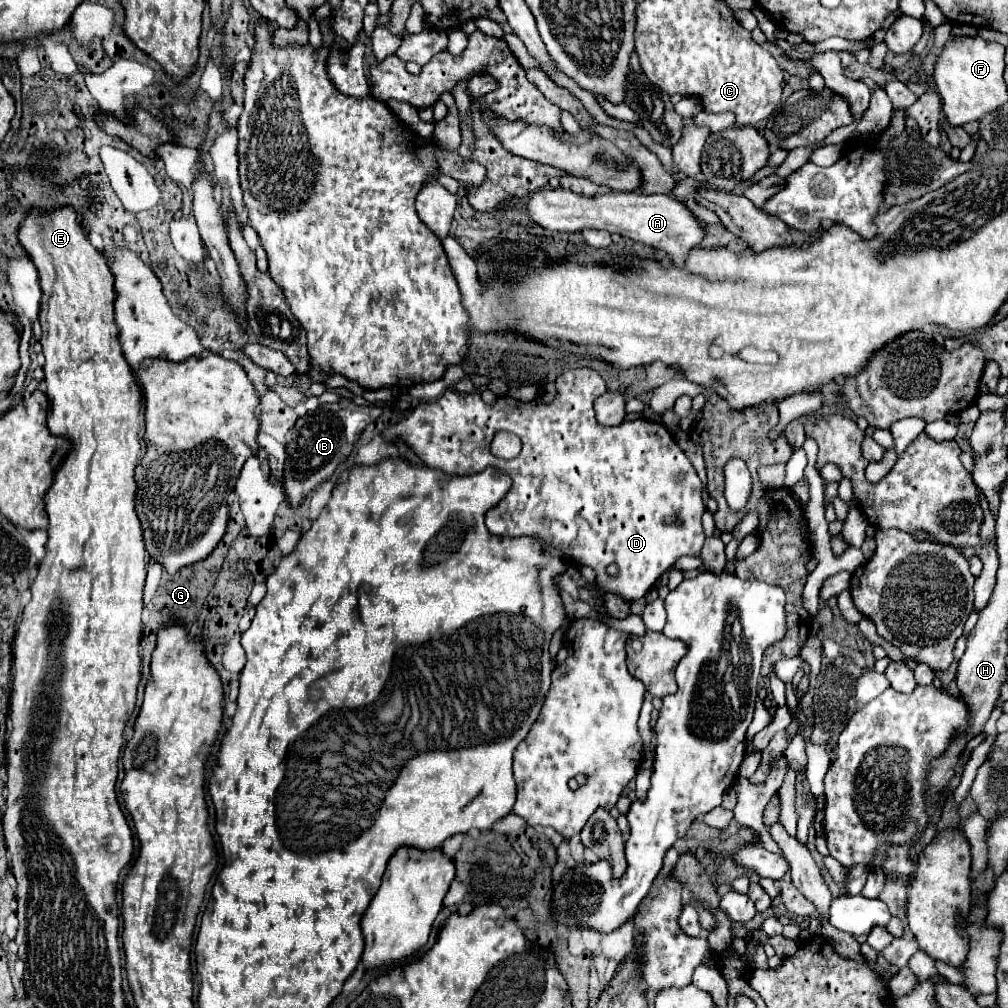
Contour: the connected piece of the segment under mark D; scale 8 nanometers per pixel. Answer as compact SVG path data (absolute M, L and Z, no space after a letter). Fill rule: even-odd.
M574 368L574 370L564 370L558 378L556 378L556 390L558 390L558 396L550 402L550 404L544 404L540 398L532 400L532 402L522 402L522 400L516 400L516 398L510 398L510 396L500 396L498 398L498 404L494 406L486 406L482 400L480 400L480 394L478 392L472 392L472 394L458 394L454 390L446 390L444 396L440 396L436 402L422 402L418 404L416 408L412 408L406 418L394 426L388 426L386 430L382 430L382 438L396 444L398 440L406 442L414 454L428 466L428 468L436 468L436 470L442 470L446 474L452 474L452 476L470 476L470 474L476 474L476 472L482 472L486 468L496 468L496 470L502 470L506 472L510 478L512 478L512 488L510 492L506 494L504 500L500 500L494 508L490 508L484 516L484 522L486 522L486 528L490 534L498 534L498 536L532 536L532 538L538 538L538 540L548 540L548 546L554 546L562 556L564 560L570 564L570 566L590 566L594 568L596 572L596 584L604 590L604 592L612 592L612 594L620 594L626 602L632 602L632 600L638 600L638 598L644 598L646 592L654 586L654 582L684 554L688 556L698 556L700 554L700 548L704 544L704 532L702 532L702 512L704 512L704 502L702 502L702 482L694 470L694 466L690 464L688 456L680 450L680 446L676 444L676 440L670 436L668 428L660 422L652 422L652 420L644 420L644 418L636 418L636 420L626 420L618 426L600 426L594 418L594 408L592 408L592 402L604 394L604 380L592 370L592 368ZM498 430L506 430L506 432L512 432L516 434L520 440L522 440L522 452L514 458L514 460L500 460L496 456L492 456L490 452L490 442L492 442L492 436L494 432ZM666 516L680 516L682 520L682 526L674 526L674 524L666 524L664 518ZM616 562L620 572L616 578L610 578L606 574L606 566Z

